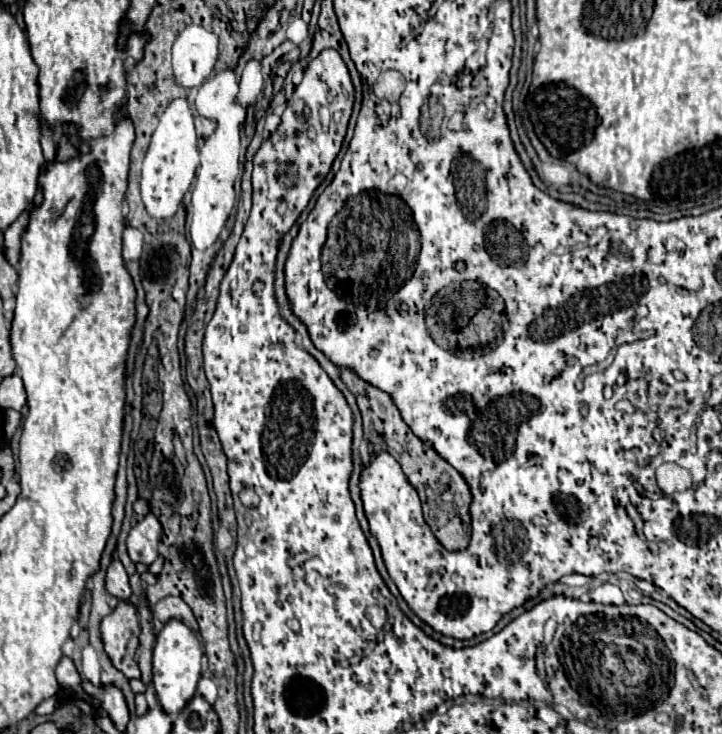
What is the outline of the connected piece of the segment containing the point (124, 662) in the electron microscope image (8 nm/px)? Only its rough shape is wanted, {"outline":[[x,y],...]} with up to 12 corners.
{"outline":[[132,603],[100,625],[104,651],[128,679],[140,679],[134,661],[140,619]]}

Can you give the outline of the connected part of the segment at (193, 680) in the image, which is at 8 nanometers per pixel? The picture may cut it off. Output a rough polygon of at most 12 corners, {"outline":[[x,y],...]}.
{"outline":[[178,619],[156,635],[152,683],[180,713],[200,681],[198,637]]}

